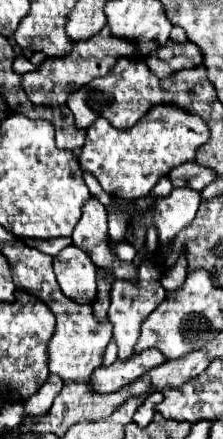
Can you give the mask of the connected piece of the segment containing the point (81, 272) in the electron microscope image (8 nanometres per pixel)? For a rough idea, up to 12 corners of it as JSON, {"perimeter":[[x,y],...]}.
{"perimeter":[[70,245],[54,257],[60,289],[76,303],[96,299],[96,265]]}

